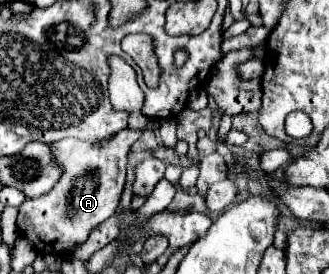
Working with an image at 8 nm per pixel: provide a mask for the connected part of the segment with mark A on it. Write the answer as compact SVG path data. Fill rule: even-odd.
M124 129L106 145L90 145L80 139L62 139L50 143L54 157L64 169L58 185L42 197L24 199L16 225L28 241L38 249L38 253L64 253L74 245L82 245L90 231L96 229L102 221L114 215L122 187L126 183L126 161L130 147L142 137L142 131Z

